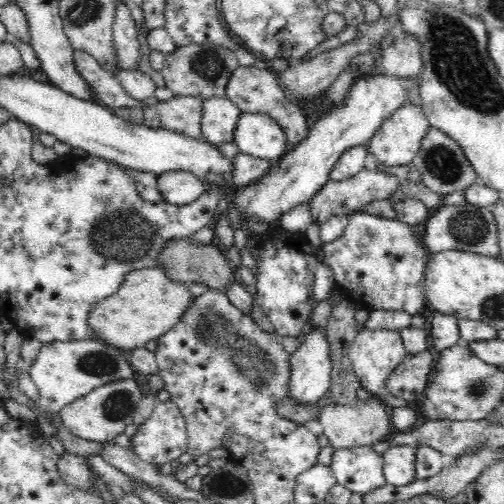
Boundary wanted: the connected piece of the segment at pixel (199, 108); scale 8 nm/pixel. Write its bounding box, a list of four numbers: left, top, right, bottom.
[158,96,208,142]

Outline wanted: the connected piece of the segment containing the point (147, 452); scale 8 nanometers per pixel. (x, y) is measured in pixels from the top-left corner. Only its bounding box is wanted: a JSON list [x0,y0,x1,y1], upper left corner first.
[130,400,188,468]

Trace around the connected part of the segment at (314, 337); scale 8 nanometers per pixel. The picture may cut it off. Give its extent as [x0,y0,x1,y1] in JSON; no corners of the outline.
[290,326,332,404]

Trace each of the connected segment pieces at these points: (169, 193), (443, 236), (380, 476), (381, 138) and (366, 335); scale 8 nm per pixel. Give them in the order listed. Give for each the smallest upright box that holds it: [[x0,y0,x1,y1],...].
[[158,170,206,206],[424,204,500,258],[330,446,386,494],[366,104,430,166],[350,328,408,410]]

